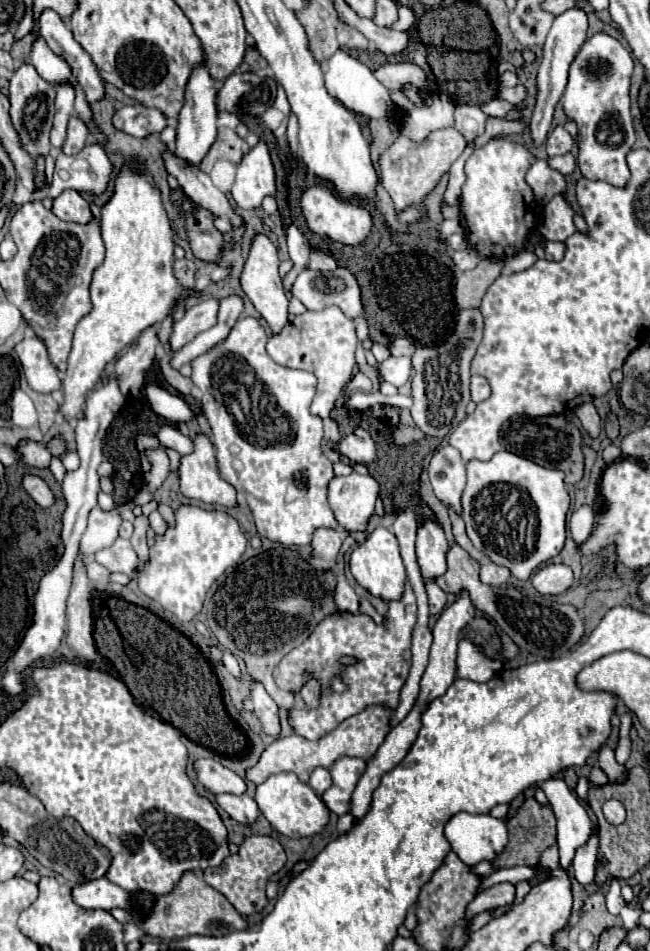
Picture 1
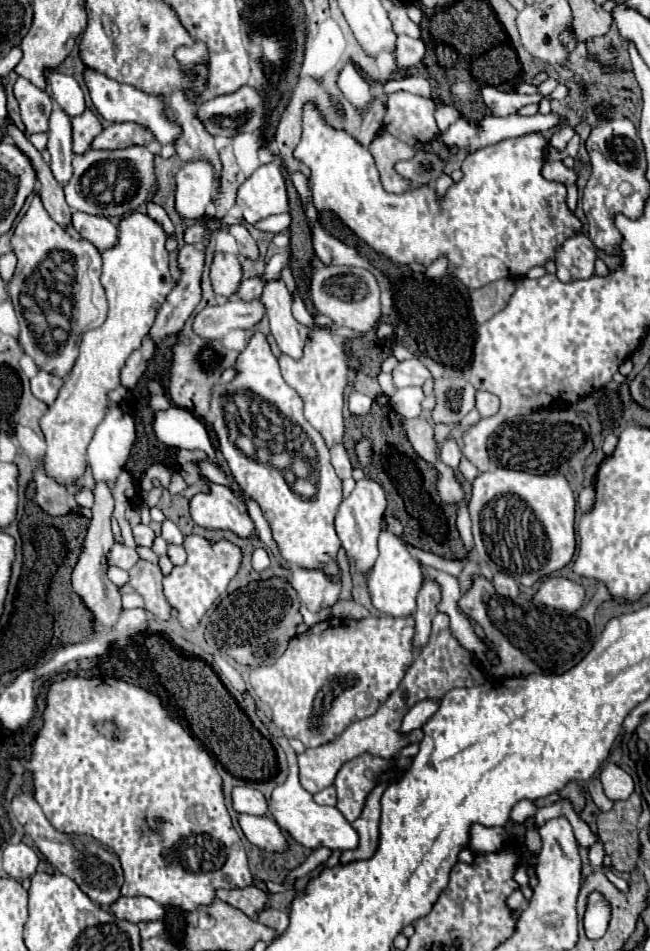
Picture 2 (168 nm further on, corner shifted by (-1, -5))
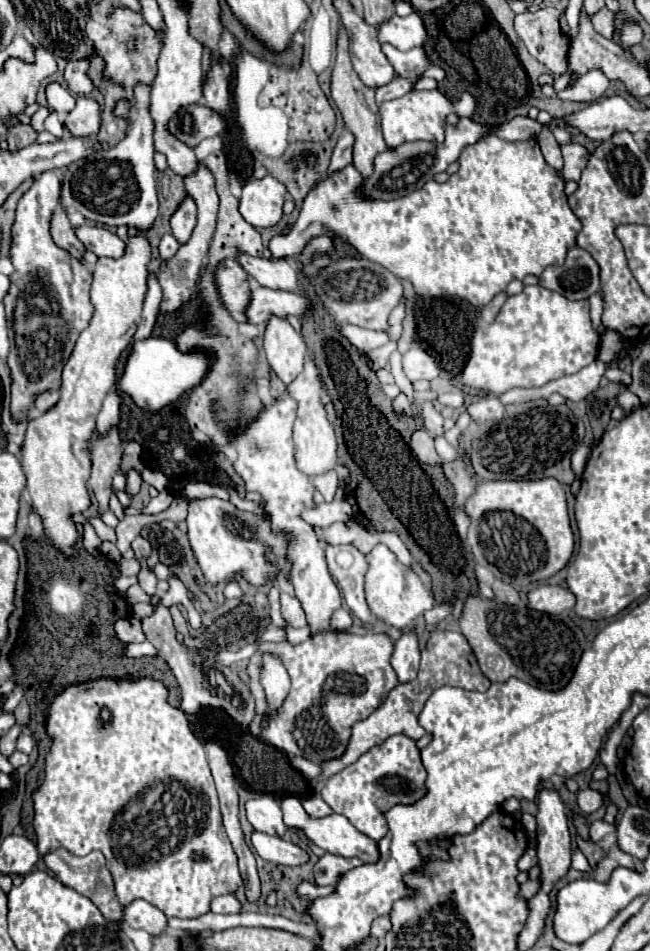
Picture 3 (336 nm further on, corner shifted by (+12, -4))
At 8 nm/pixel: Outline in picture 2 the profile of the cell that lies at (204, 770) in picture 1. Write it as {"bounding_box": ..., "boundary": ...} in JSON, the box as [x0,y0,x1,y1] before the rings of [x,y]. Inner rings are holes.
{"bounding_box":[232,785,268,815],"boundary":[[[240,785],[232,791],[232,807],[238,813],[252,813],[252,815],[264,815],[268,811],[266,797],[258,789],[252,789],[250,785]]]}

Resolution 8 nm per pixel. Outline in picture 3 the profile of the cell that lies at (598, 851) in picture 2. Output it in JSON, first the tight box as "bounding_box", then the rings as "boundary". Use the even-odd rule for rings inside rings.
{"bounding_box":[589,820,615,842],"boundary":[[[597,820],[591,824],[589,828],[589,834],[591,834],[591,842],[599,842],[603,836],[615,832],[615,826],[613,824],[607,824],[605,820]]]}

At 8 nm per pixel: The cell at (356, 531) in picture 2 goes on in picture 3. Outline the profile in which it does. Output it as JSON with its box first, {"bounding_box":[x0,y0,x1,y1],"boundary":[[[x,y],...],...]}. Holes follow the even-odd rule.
{"bounding_box":[327,546,375,626],"boundary":[[[327,546],[327,566],[329,574],[337,582],[347,606],[351,612],[365,624],[371,626],[375,618],[371,616],[371,610],[365,602],[365,592],[363,592],[363,578],[367,572],[367,560],[365,556],[353,548],[353,546]]]}

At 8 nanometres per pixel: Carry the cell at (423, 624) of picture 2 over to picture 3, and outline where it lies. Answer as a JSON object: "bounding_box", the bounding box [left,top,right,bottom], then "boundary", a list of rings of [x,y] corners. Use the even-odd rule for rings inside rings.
{"bounding_box":[391,632,419,682],"boundary":[[[413,632],[403,634],[395,642],[395,650],[393,650],[393,656],[391,656],[391,666],[393,666],[399,682],[409,682],[409,680],[417,678],[419,648],[417,648],[417,636]]]}

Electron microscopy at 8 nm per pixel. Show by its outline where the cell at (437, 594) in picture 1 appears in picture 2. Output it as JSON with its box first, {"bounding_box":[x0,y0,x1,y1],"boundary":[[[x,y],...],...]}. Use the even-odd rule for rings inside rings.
{"bounding_box":[298,613,486,793],"boundary":[[[438,613],[432,621],[432,631],[430,631],[430,641],[426,643],[426,649],[422,649],[422,653],[418,653],[414,657],[414,663],[410,665],[410,669],[406,671],[406,677],[402,679],[402,683],[398,685],[398,689],[378,707],[378,711],[372,717],[366,717],[362,721],[356,721],[352,725],[348,725],[344,729],[342,735],[338,735],[334,741],[314,747],[314,749],[306,749],[304,753],[298,755],[298,769],[300,769],[300,785],[308,791],[308,793],[318,793],[320,789],[328,787],[334,783],[334,777],[338,773],[338,769],[362,755],[362,753],[370,753],[374,757],[382,757],[382,759],[392,759],[404,745],[408,743],[418,743],[422,739],[422,731],[412,731],[408,735],[400,735],[400,723],[406,715],[406,711],[418,703],[420,699],[440,699],[444,693],[448,693],[454,687],[474,687],[486,681],[486,673],[482,671],[482,667],[474,661],[474,657],[462,649],[458,645],[458,641],[452,637],[450,627],[448,627],[448,615],[446,613]]]}

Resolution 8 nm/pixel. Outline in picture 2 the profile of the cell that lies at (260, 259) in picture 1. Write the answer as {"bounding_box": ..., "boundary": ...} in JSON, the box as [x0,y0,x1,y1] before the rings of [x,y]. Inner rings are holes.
{"bounding_box":[260,279,308,359],"boundary":[[[282,279],[264,281],[264,293],[260,297],[266,307],[266,317],[270,321],[270,331],[282,353],[298,359],[302,357],[302,347],[308,335],[308,327],[300,325],[290,311],[292,297]]]}

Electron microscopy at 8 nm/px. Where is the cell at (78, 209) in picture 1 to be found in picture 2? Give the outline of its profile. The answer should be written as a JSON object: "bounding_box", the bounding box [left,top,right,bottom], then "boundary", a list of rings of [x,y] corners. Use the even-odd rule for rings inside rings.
{"bounding_box":[72,211,118,251],"boundary":[[[74,211],[72,213],[72,225],[84,239],[92,241],[100,251],[104,251],[116,243],[118,231],[106,217]]]}

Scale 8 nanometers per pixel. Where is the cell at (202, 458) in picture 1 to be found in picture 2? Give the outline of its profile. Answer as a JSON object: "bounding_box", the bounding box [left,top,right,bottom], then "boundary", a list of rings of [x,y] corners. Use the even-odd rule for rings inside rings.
{"bounding_box":[190,479,254,537],"boundary":[[[206,479],[206,485],[210,487],[208,493],[196,493],[190,499],[190,515],[192,515],[194,523],[198,523],[202,527],[212,527],[212,529],[228,529],[240,537],[252,535],[254,523],[246,511],[246,505],[226,485],[218,485],[218,483],[208,481],[208,479]]]}

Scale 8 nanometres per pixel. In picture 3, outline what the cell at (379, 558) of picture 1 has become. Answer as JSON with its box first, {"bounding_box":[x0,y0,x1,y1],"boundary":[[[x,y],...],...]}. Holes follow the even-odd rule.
{"bounding_box":[365,546,435,630],"boundary":[[[375,546],[367,554],[369,570],[365,576],[365,594],[369,610],[375,618],[383,620],[389,626],[395,626],[399,630],[405,630],[411,626],[423,612],[431,610],[435,606],[435,596],[427,584],[425,578],[421,578],[417,572],[413,572],[409,566],[401,564],[395,554],[387,546]]]}

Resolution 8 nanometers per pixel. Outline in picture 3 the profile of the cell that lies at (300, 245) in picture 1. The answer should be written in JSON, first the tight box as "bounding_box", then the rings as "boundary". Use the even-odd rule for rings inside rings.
{"bounding_box":[341,324,389,353],"boundary":[[[343,324],[341,326],[341,334],[359,350],[369,353],[383,344],[389,342],[389,334],[387,332],[375,332],[375,330],[367,330],[367,328],[357,328],[357,326],[349,326]]]}

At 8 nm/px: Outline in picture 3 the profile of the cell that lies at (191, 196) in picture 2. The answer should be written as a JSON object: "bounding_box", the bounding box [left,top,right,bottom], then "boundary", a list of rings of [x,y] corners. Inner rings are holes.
{"bounding_box":[171,196,197,244],"boundary":[[[187,196],[183,200],[183,204],[179,206],[179,210],[171,218],[173,236],[177,238],[179,244],[187,244],[189,242],[189,236],[193,234],[195,224],[197,224],[197,206],[195,206],[193,198]]]}

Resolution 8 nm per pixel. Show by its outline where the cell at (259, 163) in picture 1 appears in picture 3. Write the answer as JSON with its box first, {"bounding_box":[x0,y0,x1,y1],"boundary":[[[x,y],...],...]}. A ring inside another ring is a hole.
{"bounding_box":[239,176,285,228],"boundary":[[[265,176],[263,180],[247,180],[243,186],[239,212],[255,228],[275,226],[283,216],[285,192],[285,184],[273,176]]]}

